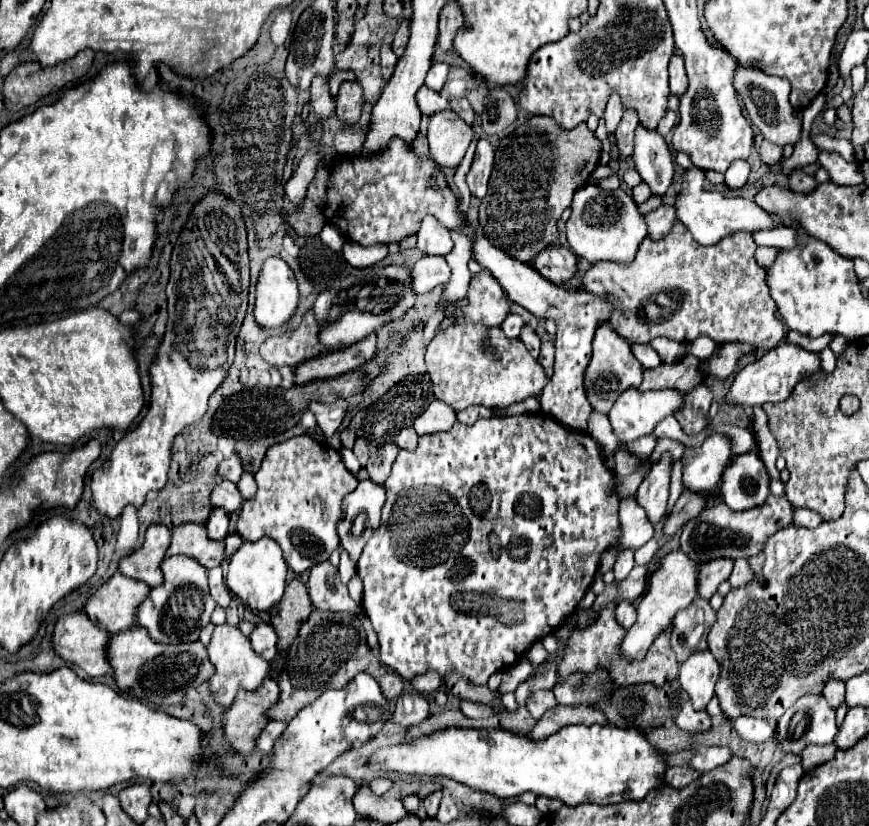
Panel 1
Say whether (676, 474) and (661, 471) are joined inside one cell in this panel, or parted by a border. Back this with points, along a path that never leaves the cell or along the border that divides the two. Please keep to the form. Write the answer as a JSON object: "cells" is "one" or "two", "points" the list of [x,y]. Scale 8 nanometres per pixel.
{"cells":"two","points":[[667,515],[666,512],[670,493],[671,469],[673,463]]}

